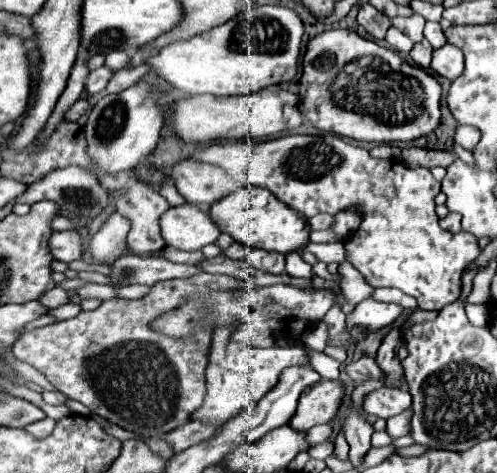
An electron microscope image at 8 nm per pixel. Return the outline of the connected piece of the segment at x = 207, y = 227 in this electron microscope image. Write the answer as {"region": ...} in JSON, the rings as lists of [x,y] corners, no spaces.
{"region":[[[188,202],[168,208],[160,216],[160,230],[164,242],[178,250],[200,250],[220,236],[220,230],[210,216]]]}

